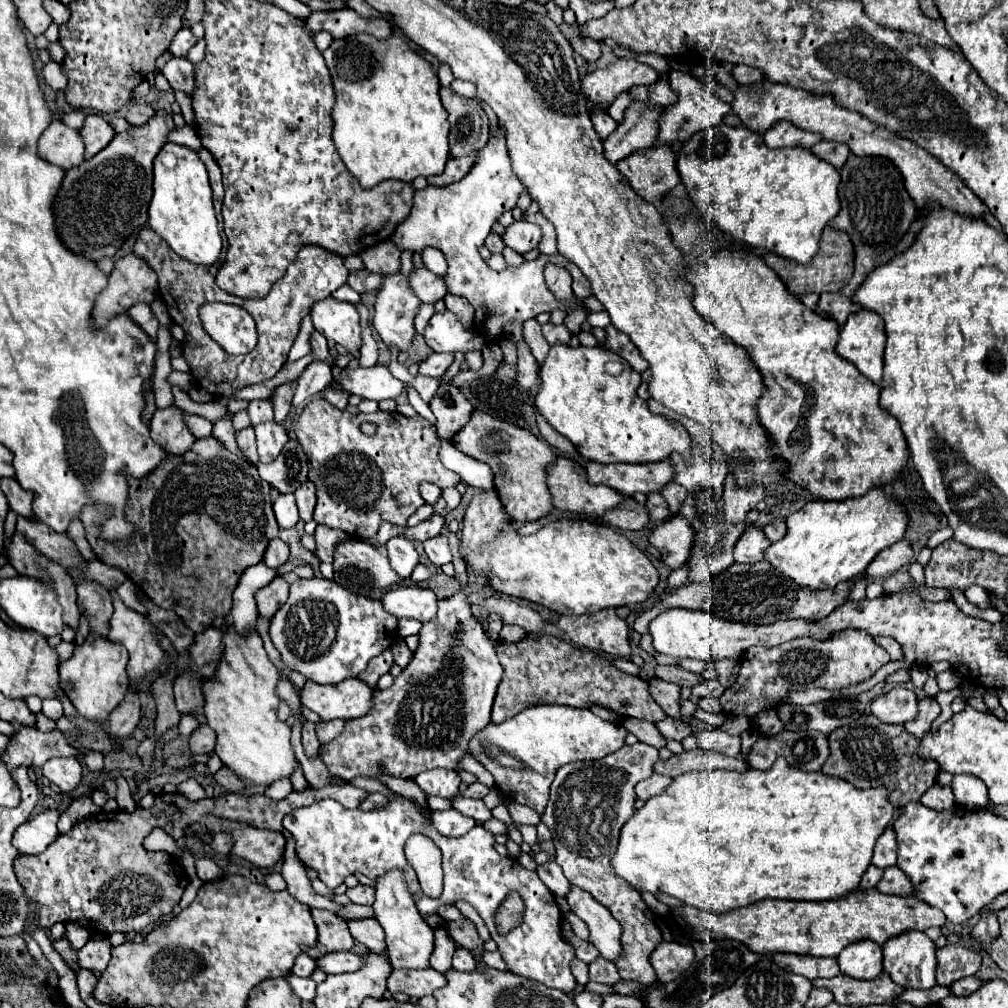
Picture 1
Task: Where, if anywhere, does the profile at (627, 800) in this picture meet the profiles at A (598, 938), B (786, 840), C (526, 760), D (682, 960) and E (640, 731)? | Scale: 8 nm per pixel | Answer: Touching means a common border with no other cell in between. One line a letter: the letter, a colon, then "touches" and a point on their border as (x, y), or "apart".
A: touches (611, 915)
B: touches (615, 852)
C: touches (572, 761)
D: touches (651, 963)
E: touches (649, 743)

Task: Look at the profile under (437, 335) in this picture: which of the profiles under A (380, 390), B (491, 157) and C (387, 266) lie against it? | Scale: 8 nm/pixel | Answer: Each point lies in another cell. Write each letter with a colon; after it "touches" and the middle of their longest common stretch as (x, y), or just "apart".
A: apart
B: touches (480, 336)
C: apart

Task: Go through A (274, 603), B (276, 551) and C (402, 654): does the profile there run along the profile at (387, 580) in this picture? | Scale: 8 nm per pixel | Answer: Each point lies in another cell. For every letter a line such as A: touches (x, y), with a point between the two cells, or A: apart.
A: apart
B: apart
C: apart

